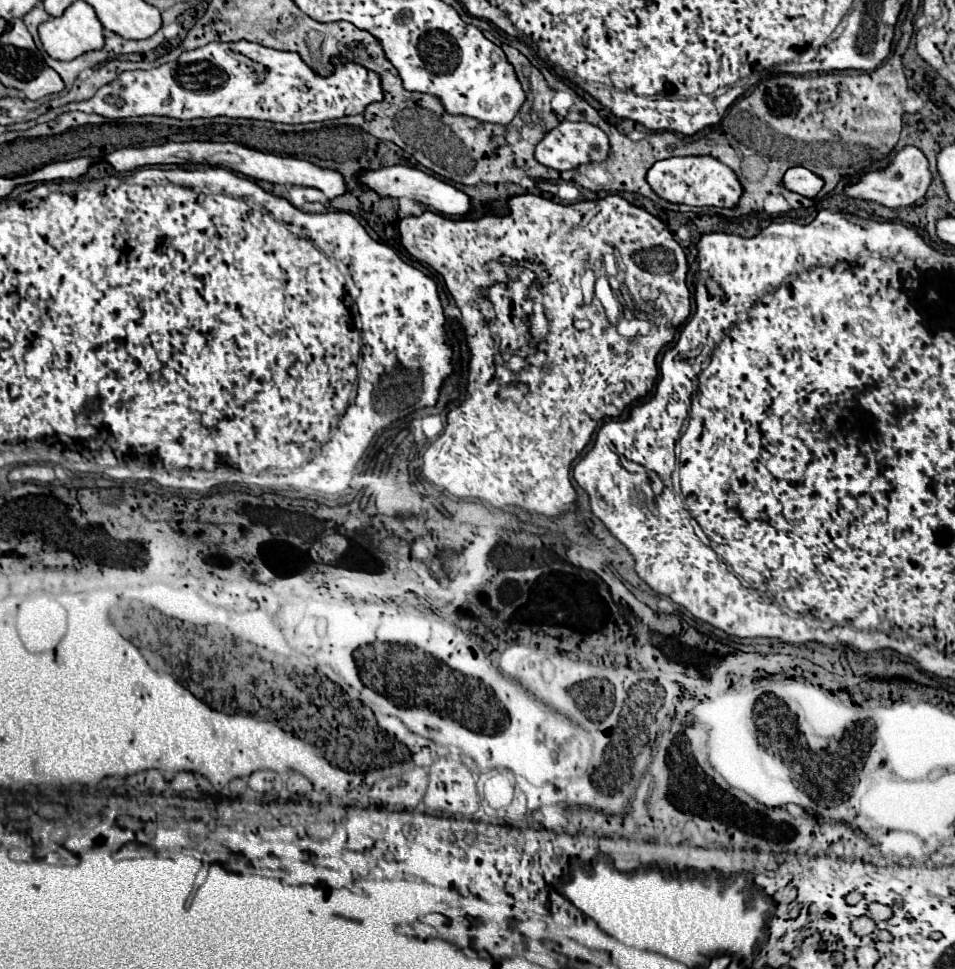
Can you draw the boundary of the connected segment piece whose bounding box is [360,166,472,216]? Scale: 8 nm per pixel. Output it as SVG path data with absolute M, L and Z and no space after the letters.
M386 166L386 168L380 168L380 170L364 172L360 176L360 182L368 184L380 196L390 196L390 198L406 196L406 198L412 198L412 200L418 200L418 202L426 204L430 210L436 210L436 212L442 212L442 214L448 214L448 216L466 216L466 214L472 212L472 200L466 192L462 192L456 186L452 186L452 184L432 176L432 174L426 174L418 168Z

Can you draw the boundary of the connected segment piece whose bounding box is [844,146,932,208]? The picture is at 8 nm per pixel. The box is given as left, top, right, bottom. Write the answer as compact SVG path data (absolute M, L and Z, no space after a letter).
M906 146L896 154L896 158L888 166L862 174L856 184L846 184L844 194L848 198L856 198L856 200L878 202L886 208L900 208L900 206L910 206L918 198L922 198L926 194L930 182L932 182L932 176L930 176L930 170L928 170L926 156L918 148Z

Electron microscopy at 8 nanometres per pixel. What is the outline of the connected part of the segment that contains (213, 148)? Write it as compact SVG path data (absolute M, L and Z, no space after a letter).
M168 142L162 146L150 146L150 148L122 148L106 156L106 160L114 166L118 172L126 170L136 170L140 166L152 166L152 164L186 164L186 162L196 162L196 164L210 164L210 166L228 166L232 172L244 174L254 180L266 180L274 184L298 184L298 186L308 186L308 188L318 188L326 194L328 200L338 198L346 194L346 182L344 176L338 170L328 170L320 168L308 160L298 160L292 156L270 156L260 150L252 150L242 144L234 142Z

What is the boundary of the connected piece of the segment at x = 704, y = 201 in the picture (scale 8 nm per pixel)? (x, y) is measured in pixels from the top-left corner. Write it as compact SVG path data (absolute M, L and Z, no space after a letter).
M684 156L684 158L668 158L656 162L648 170L648 184L652 190L676 204L688 204L688 206L722 206L722 208L732 208L738 204L738 198L742 196L742 186L726 164L718 162L712 156Z

